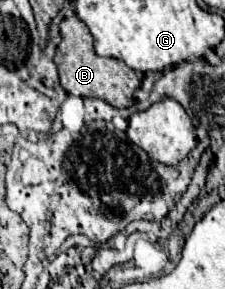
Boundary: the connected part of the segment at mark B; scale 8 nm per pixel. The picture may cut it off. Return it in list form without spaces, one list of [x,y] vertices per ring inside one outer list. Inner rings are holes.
[[[77,16],[65,18],[61,22],[61,44],[57,46],[55,62],[59,66],[61,86],[69,94],[81,96],[81,98],[99,98],[115,108],[133,106],[133,94],[141,86],[141,80],[131,68],[127,68],[125,62],[117,58],[97,56],[93,50],[93,36],[89,34],[89,28]],[[127,70],[129,70],[129,84],[127,84]]]

